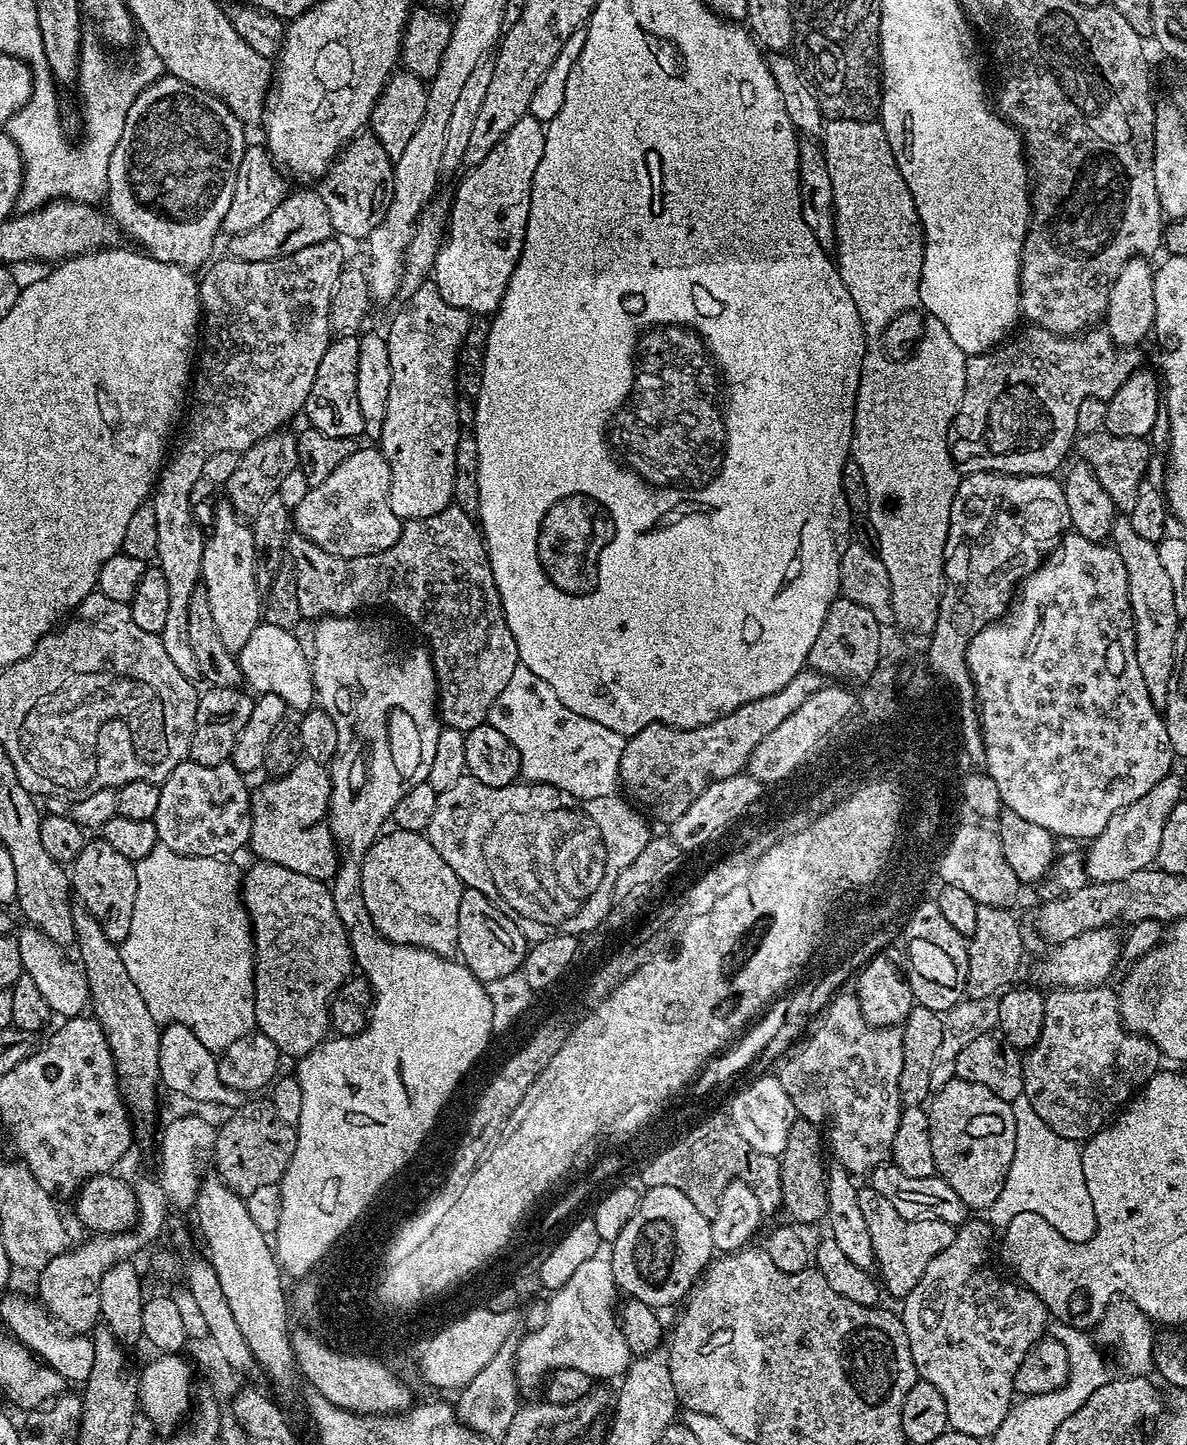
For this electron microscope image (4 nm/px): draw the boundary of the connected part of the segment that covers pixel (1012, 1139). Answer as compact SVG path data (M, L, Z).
M954 1078L946 1082L946 1086L938 1089L931 1097L931 1104L932 1108L927 1109L928 1129L936 1175L941 1176L950 1186L954 1186L954 1194L962 1198L962 1202L968 1209L991 1208L1002 1190L1016 1149L1016 1113L1012 1111L1011 1103L998 1098L994 1090L986 1090L986 1086L978 1086L978 1082L966 1082Z

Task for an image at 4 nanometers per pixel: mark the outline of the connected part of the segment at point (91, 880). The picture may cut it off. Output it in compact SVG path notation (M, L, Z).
M103 838L91 839L85 843L82 852L71 865L70 884L81 905L102 926L106 938L119 942L128 937L137 897L137 872L132 860L111 848Z

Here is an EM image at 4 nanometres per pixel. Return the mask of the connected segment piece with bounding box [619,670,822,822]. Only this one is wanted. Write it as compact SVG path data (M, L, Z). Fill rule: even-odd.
M805 670L790 678L781 692L746 702L746 706L738 706L738 710L706 726L671 728L669 724L651 724L646 730L638 730L638 734L625 739L622 750L619 787L622 792L624 788L623 795L639 805L653 821L671 822L682 818L706 786L722 782L722 778L741 775L758 742L786 722L786 718L790 718L790 714L794 714L794 710L798 710L798 706L820 687L820 673Z

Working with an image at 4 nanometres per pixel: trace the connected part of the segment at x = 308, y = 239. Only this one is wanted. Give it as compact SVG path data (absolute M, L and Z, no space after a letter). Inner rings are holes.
M289 191L280 205L258 226L245 232L235 233L228 244L227 255L238 260L262 262L273 260L279 256L289 256L306 246L314 246L323 240L333 239L334 231L330 222L330 214L319 191Z

